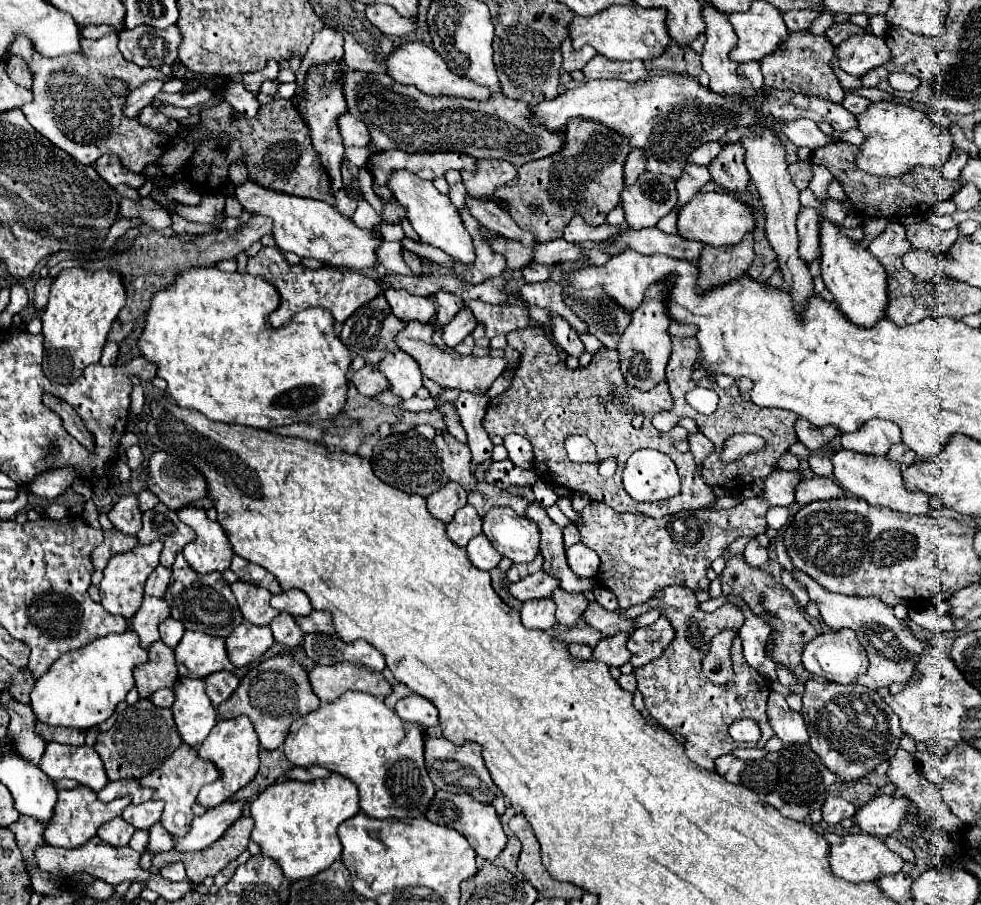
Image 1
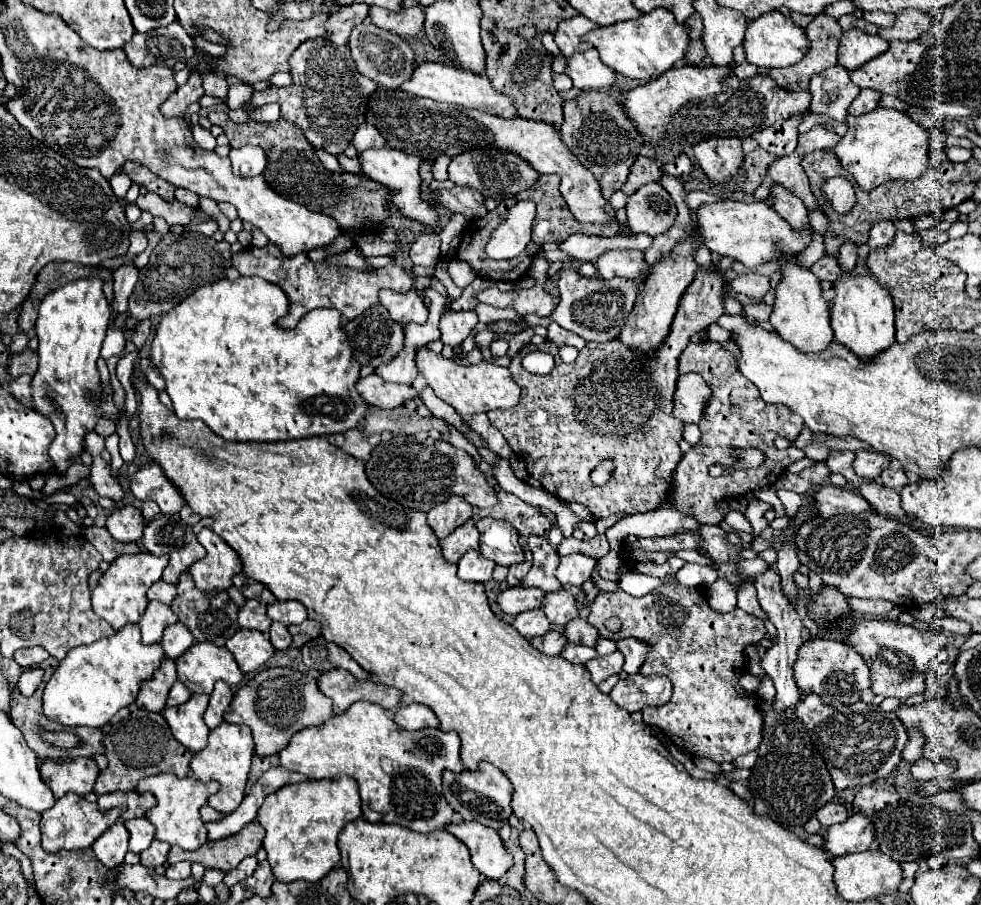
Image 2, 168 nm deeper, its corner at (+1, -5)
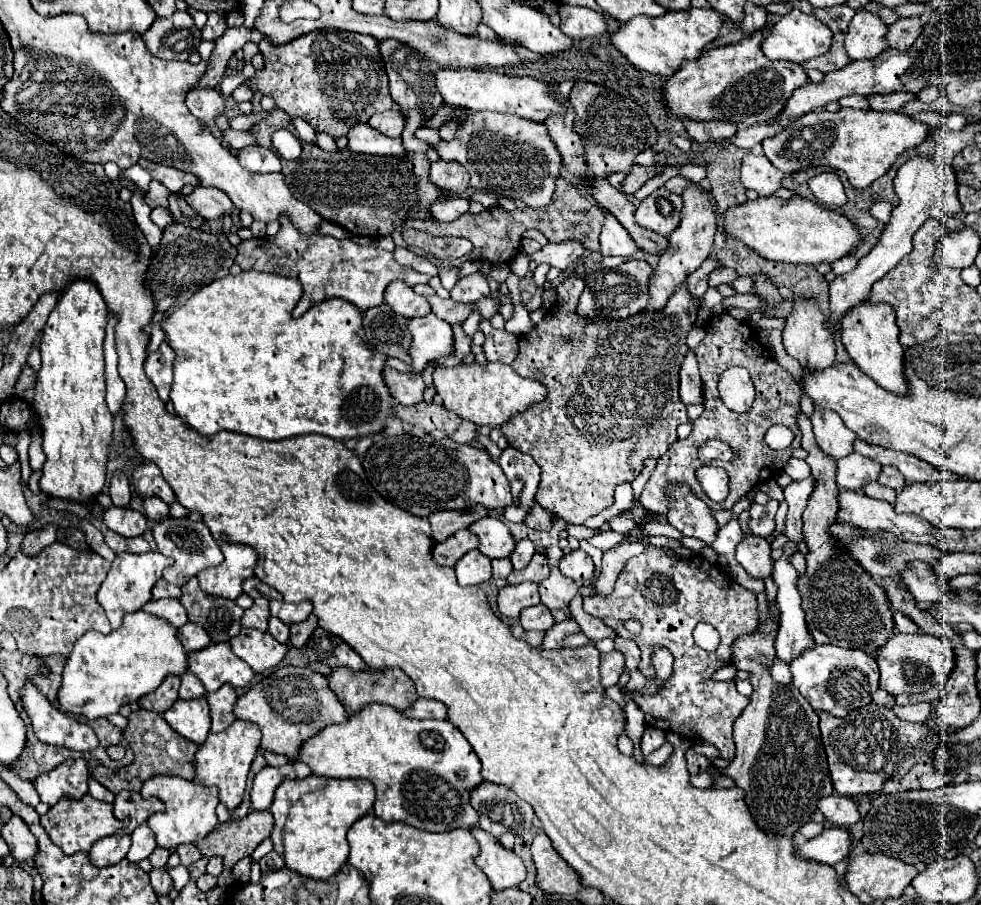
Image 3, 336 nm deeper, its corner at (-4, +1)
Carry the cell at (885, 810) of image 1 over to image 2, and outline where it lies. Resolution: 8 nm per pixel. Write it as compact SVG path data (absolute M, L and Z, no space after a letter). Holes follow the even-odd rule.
M853 815L845 823L831 825L823 833L823 847L831 857L867 851L873 841L873 823L863 815Z

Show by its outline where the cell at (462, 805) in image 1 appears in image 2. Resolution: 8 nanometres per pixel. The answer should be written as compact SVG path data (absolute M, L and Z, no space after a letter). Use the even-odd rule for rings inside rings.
M475 821L453 823L447 827L447 831L467 845L471 853L471 863L487 879L499 881L507 873L507 869L511 869L513 857L503 847L503 841L497 831Z

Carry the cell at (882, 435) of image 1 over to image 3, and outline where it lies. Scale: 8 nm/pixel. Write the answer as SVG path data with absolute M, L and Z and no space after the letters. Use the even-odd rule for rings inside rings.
M850 453L844 459L838 461L838 473L836 473L836 483L842 489L852 489L858 491L862 489L866 483L876 481L878 475L882 471L882 465L862 457L860 453Z

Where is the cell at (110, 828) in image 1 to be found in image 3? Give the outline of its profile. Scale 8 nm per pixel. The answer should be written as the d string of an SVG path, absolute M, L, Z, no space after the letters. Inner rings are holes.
M110 835L100 839L92 849L90 849L90 861L96 867L108 867L120 863L130 849L130 835Z

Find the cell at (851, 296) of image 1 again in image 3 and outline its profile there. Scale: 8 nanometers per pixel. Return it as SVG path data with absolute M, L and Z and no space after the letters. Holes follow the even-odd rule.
M870 299L860 301L856 307L846 311L840 321L840 335L842 343L850 355L850 359L880 387L886 391L904 395L906 393L906 379L902 373L902 355L904 349L898 341L898 325L896 313L890 303L870 303Z

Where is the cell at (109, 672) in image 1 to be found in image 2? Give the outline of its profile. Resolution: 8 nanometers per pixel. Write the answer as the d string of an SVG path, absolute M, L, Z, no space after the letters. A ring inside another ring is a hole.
M137 623L135 625L125 625L113 637L99 639L99 641L95 641L91 645L83 645L83 647L79 645L79 647L71 649L71 653L67 653L67 657L59 663L53 677L45 685L43 711L49 719L59 721L67 727L79 727L79 725L103 727L105 723L111 721L111 717L119 709L129 707L137 699L137 693L139 693L141 685L153 677L153 671L161 665L163 659L165 659L165 653L163 653L163 647L159 643L157 645L143 645L141 643Z

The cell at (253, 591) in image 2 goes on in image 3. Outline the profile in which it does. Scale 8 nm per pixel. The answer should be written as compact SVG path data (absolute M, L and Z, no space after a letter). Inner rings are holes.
M250 577L250 579L246 579L246 581L244 581L244 593L248 593L252 599L256 599L256 597L282 599L282 595L280 595L276 589L272 589L270 585L262 583L262 581L260 581L260 579L256 579L256 577Z

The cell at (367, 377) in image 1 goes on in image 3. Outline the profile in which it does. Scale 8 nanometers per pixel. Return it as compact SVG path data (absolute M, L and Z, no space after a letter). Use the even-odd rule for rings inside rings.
M386 367L382 371L382 377L384 377L384 383L386 383L390 395L398 403L402 403L402 405L416 405L416 403L422 401L422 393L424 393L426 385L424 385L420 373L414 373L414 371L400 373L396 369Z

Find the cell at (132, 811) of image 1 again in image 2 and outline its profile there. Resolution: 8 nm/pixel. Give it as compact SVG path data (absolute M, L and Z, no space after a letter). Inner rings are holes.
M147 817L131 819L131 821L125 823L125 827L127 827L129 835L131 835L131 839L129 839L129 851L137 853L137 855L143 853L151 845L151 841L155 837L155 827L151 825L151 821Z

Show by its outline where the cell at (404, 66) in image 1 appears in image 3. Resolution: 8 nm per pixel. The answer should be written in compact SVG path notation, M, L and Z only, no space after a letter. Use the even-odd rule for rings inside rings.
M440 69L436 71L436 89L448 105L466 107L472 111L512 113L532 119L536 123L542 123L552 113L564 111L564 107L550 97L548 85L534 77L510 77L498 71L480 69Z

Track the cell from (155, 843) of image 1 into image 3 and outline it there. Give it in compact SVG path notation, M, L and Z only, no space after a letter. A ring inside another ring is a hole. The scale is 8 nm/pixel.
M156 847L148 859L150 859L152 867L166 867L168 857L170 857L170 849L166 849L166 847Z

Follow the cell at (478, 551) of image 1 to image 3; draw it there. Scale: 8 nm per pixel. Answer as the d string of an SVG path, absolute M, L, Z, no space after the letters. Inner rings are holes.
M478 549L468 551L456 565L456 577L460 585L480 585L492 577L490 559L482 555Z

